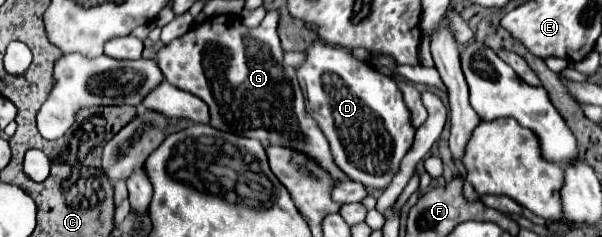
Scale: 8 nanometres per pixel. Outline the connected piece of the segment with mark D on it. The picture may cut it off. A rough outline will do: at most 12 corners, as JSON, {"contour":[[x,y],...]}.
{"contour":[[316,41],[298,69],[334,163],[384,189],[414,141],[398,85]]}

